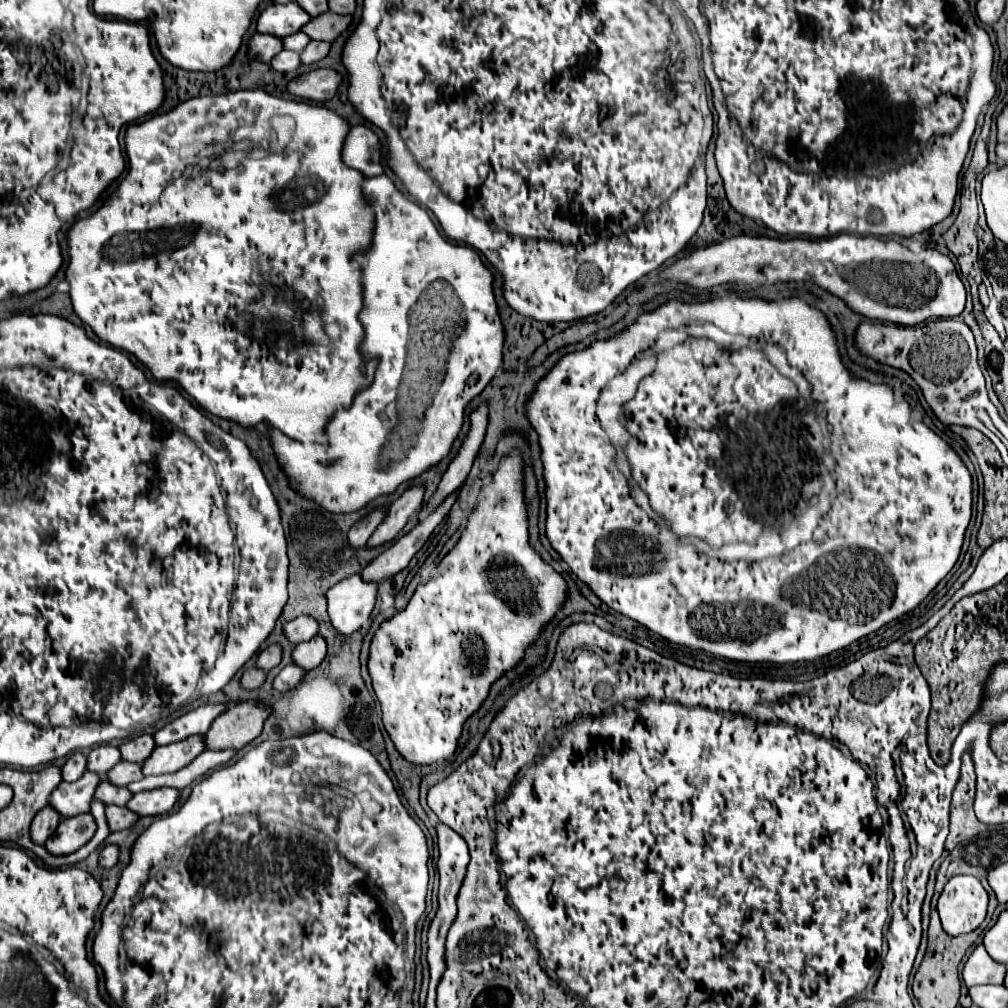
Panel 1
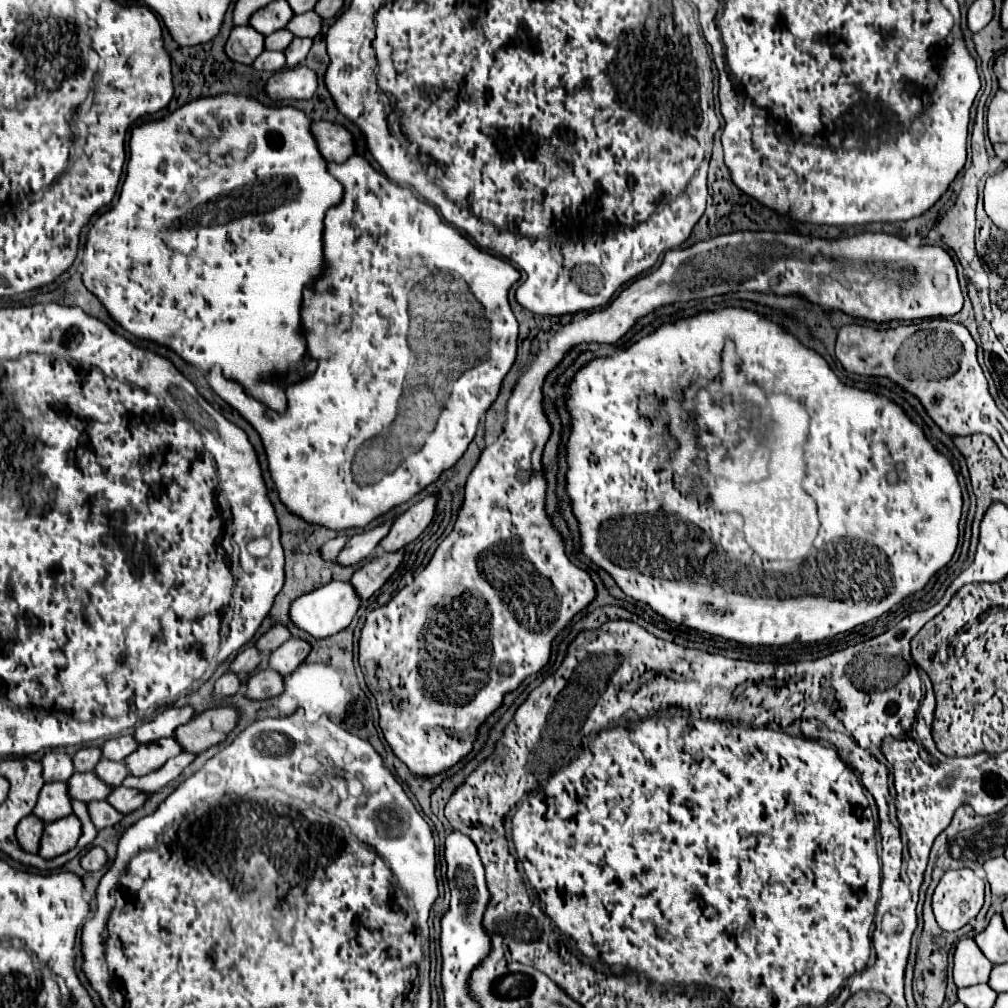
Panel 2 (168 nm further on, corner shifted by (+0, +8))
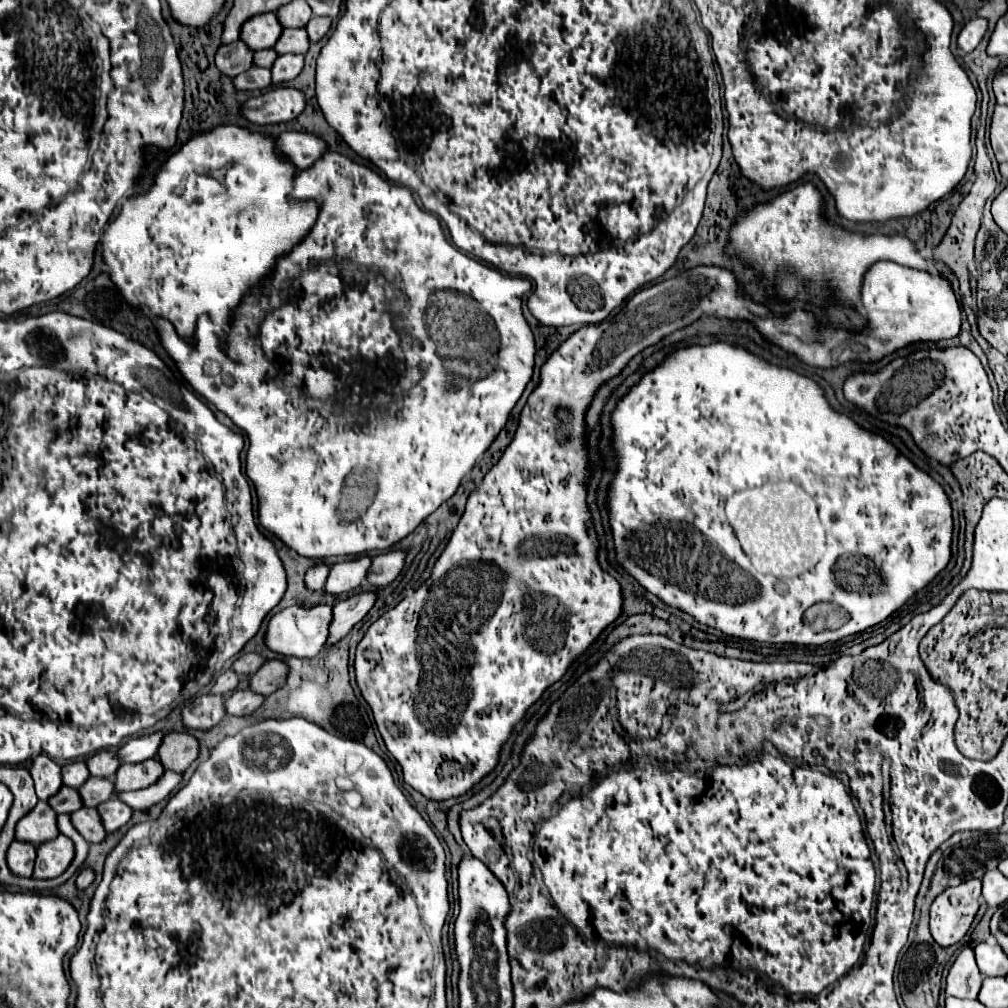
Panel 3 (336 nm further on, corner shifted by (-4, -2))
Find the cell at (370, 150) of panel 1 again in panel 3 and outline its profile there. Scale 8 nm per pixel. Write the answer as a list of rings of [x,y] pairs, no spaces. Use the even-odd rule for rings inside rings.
[[[301,131],[281,133],[279,149],[287,157],[291,157],[291,161],[299,171],[309,169],[315,161],[319,161],[325,153],[329,153],[329,145],[321,137],[313,133],[301,133]]]

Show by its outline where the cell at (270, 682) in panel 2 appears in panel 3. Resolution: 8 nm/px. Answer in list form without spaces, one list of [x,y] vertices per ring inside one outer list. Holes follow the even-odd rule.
[[[243,689],[243,691],[235,691],[225,707],[227,707],[227,713],[229,715],[253,715],[265,701],[265,695],[259,695],[251,689]]]

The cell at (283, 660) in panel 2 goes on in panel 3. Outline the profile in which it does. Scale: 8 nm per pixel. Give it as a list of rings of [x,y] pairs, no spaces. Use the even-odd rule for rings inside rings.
[[[269,659],[263,663],[263,667],[253,675],[251,689],[261,695],[271,695],[279,687],[285,685],[289,677],[289,665],[281,659]]]

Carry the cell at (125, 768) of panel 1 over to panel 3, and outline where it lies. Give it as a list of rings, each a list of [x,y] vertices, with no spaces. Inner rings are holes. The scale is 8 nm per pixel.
[[[89,777],[87,783],[83,783],[83,787],[79,787],[79,793],[81,793],[83,805],[97,807],[115,795],[115,783],[113,783],[113,779]]]

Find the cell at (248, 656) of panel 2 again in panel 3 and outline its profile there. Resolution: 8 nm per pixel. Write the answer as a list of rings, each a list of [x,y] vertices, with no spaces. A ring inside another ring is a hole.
[[[229,669],[229,671],[225,671],[225,673],[221,673],[217,677],[211,693],[215,693],[215,695],[229,695],[229,693],[233,693],[237,689],[239,681],[241,681],[241,675],[237,675],[235,671]]]

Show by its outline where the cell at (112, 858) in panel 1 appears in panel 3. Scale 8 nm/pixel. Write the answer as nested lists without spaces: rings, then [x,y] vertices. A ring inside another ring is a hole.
[[[91,867],[81,869],[81,871],[79,871],[79,875],[77,875],[77,879],[75,879],[75,883],[77,883],[77,887],[79,887],[79,889],[89,887],[93,881],[95,881],[95,871],[93,871]]]

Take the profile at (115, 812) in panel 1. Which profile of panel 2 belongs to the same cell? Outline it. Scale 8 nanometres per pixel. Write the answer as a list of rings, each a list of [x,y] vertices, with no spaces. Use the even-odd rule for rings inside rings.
[[[91,801],[91,803],[87,803],[87,809],[91,813],[91,821],[93,821],[95,829],[113,827],[123,819],[123,815],[117,809],[113,809],[107,801]]]

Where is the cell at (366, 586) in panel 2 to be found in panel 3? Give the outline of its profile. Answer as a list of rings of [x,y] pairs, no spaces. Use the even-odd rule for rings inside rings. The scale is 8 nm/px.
[[[377,591],[353,593],[351,597],[339,601],[335,605],[335,621],[331,621],[331,641],[327,641],[327,645],[345,637],[351,631],[351,627],[371,611],[375,601],[377,601]]]

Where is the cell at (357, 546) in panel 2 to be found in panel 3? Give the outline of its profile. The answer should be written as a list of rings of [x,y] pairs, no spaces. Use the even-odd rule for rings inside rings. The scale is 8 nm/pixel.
[[[361,555],[351,561],[335,563],[331,567],[331,573],[325,583],[325,591],[339,595],[339,593],[349,593],[361,585],[361,581],[367,577],[367,571],[371,567],[371,559]]]

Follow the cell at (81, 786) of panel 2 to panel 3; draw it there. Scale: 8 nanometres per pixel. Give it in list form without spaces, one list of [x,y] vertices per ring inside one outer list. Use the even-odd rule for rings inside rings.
[[[63,787],[57,795],[53,795],[51,799],[51,807],[57,813],[75,813],[77,809],[83,807],[83,799],[79,797],[79,791],[73,787]]]

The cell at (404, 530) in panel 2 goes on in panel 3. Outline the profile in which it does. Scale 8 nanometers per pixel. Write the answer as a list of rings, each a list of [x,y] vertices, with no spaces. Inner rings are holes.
[[[395,549],[373,557],[373,565],[367,573],[367,581],[375,587],[385,587],[393,583],[405,565],[405,557],[407,557],[405,549]]]

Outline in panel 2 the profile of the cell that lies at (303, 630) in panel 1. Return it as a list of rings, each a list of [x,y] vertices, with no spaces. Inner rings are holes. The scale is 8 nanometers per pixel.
[[[275,625],[275,627],[271,627],[265,635],[261,635],[259,639],[257,639],[257,643],[255,643],[255,647],[259,649],[259,653],[271,653],[271,651],[275,651],[279,645],[283,645],[283,641],[287,641],[291,635],[289,635],[289,631],[283,627],[283,625]]]

